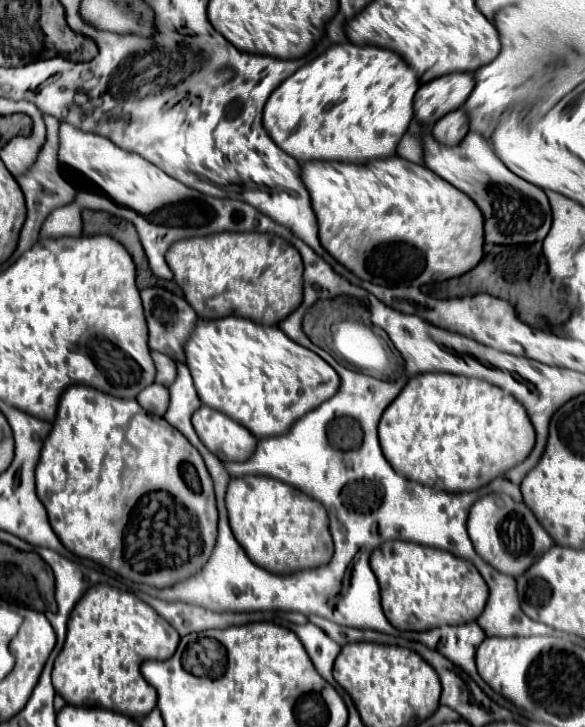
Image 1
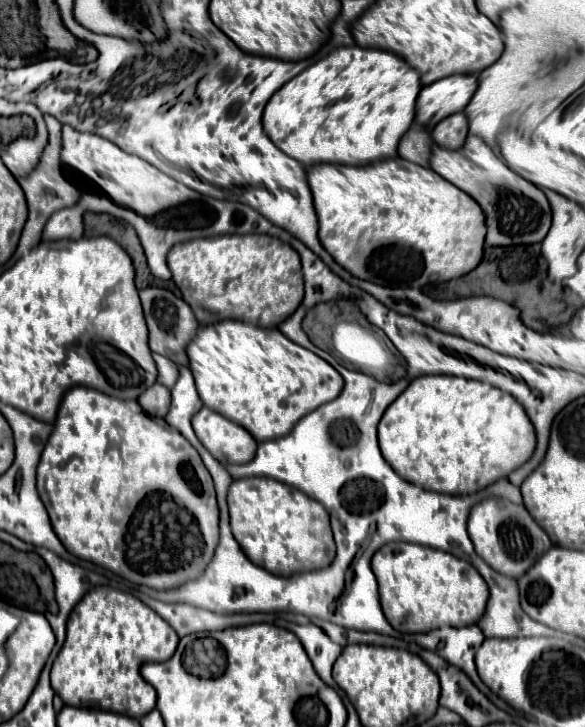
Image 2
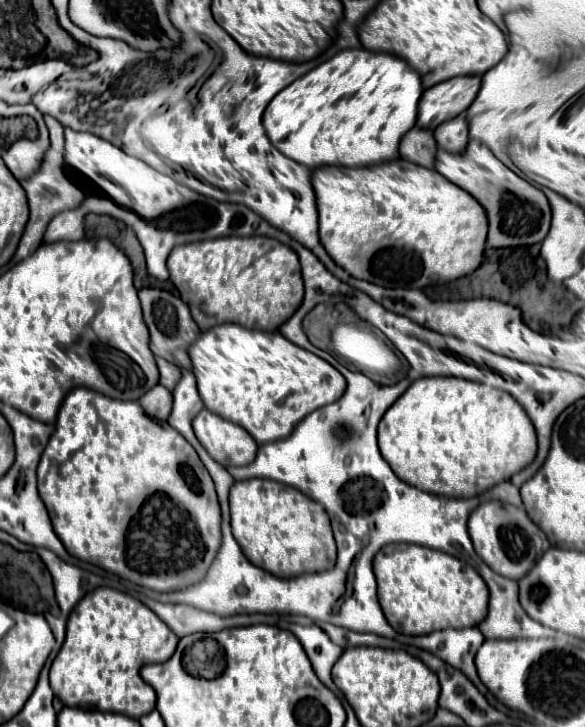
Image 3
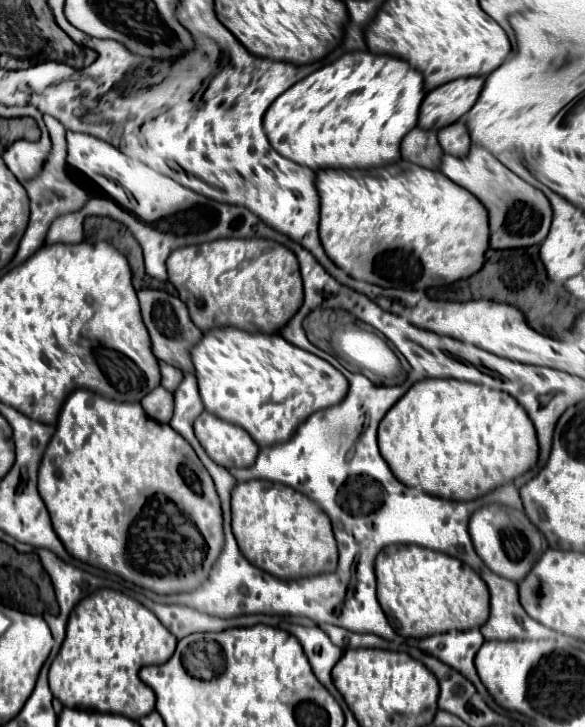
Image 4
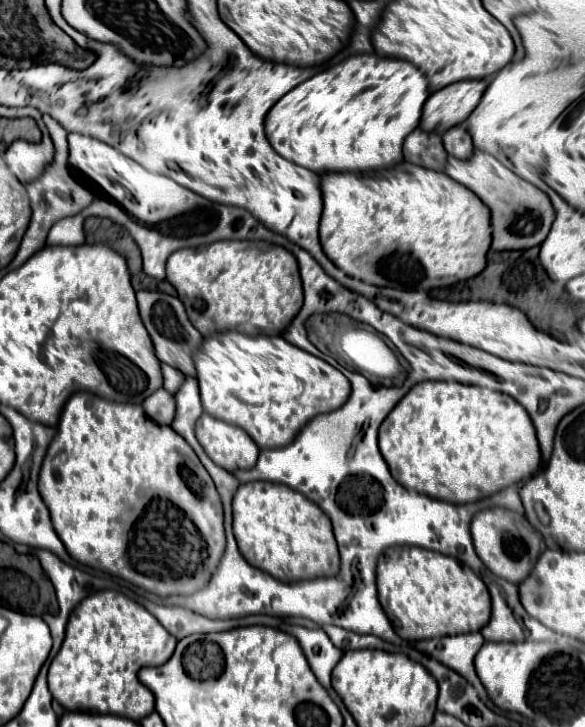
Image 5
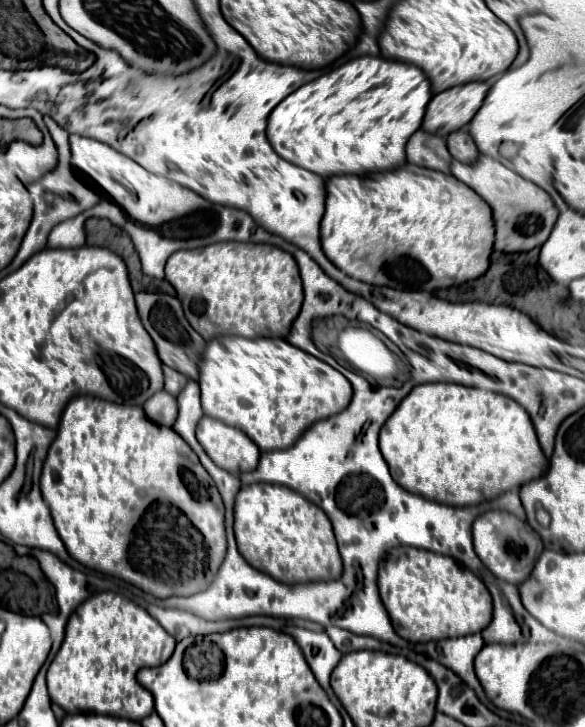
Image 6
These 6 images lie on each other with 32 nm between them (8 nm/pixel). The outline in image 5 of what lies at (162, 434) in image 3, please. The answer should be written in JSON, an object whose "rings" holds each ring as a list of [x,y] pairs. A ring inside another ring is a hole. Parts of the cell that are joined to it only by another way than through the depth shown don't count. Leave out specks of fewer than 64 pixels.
{"rings":[[[88,392],[74,394],[68,400],[68,404],[64,406],[64,412],[60,416],[58,436],[50,444],[48,454],[44,458],[38,488],[40,488],[40,494],[52,514],[52,524],[54,526],[58,524],[58,536],[74,560],[78,560],[80,564],[86,564],[90,568],[114,574],[114,576],[118,576],[126,582],[132,582],[134,586],[144,588],[156,596],[162,596],[162,598],[172,596],[172,594],[186,596],[186,594],[192,594],[192,592],[204,588],[208,584],[208,580],[212,578],[212,572],[216,570],[216,566],[220,564],[220,558],[224,554],[224,548],[226,548],[224,510],[222,510],[222,502],[220,502],[220,496],[214,488],[210,474],[206,472],[206,468],[200,464],[198,456],[192,452],[192,448],[188,446],[188,442],[180,434],[176,434],[170,426],[158,426],[156,422],[148,420],[142,406],[138,406],[138,404],[118,404],[118,402],[110,402],[110,400],[98,398],[94,394],[88,394]]]}

